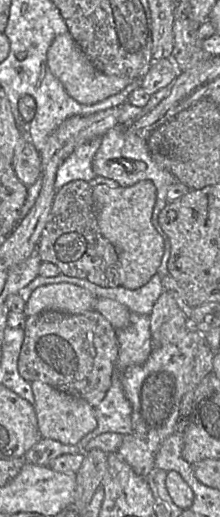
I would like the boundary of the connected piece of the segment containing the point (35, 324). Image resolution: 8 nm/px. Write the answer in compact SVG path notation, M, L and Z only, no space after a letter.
M47 310L26 318L18 371L29 383L44 382L84 399L95 408L105 398L114 375L118 375L118 356L116 329L98 311L68 314Z

